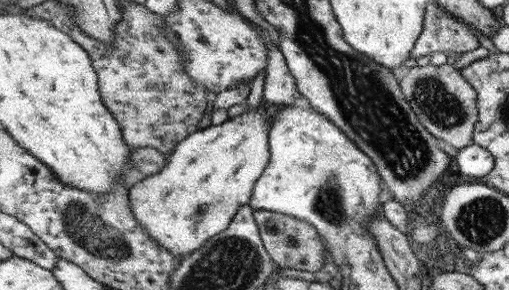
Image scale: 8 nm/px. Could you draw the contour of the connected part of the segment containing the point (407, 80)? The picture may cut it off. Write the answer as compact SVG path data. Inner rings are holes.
M429 62L425 66L409 68L400 79L405 98L425 129L459 150L472 143L473 131L479 119L479 94L459 69L448 63L433 65Z

